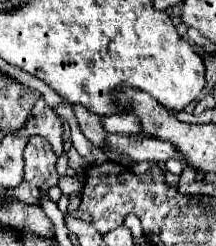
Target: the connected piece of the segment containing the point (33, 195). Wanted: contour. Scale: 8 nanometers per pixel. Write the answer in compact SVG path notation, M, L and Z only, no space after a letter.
M32 136L26 146L26 184L30 184L28 204L40 204L42 196L58 184L58 178L56 154L50 142L42 136Z

